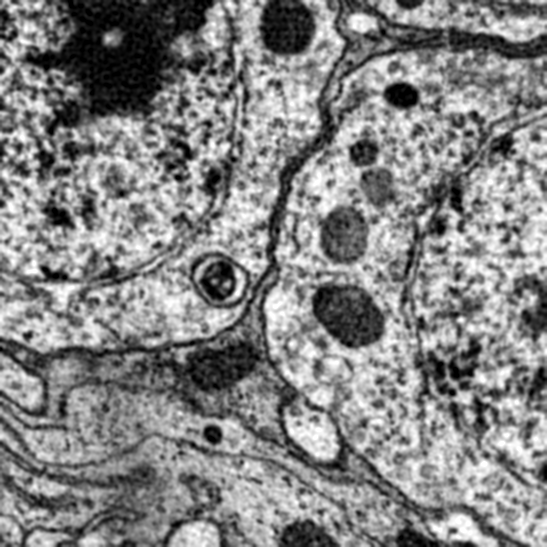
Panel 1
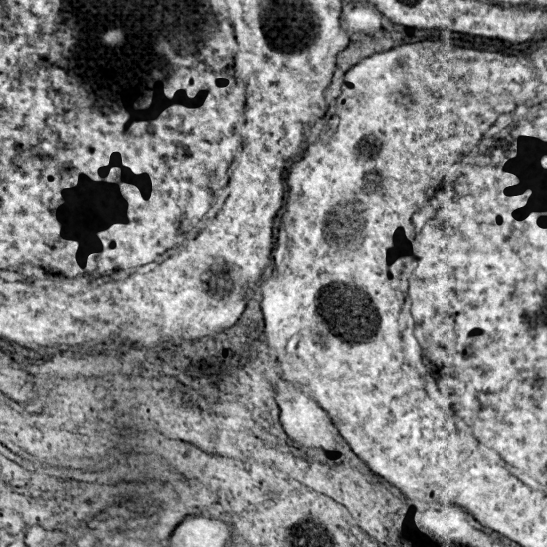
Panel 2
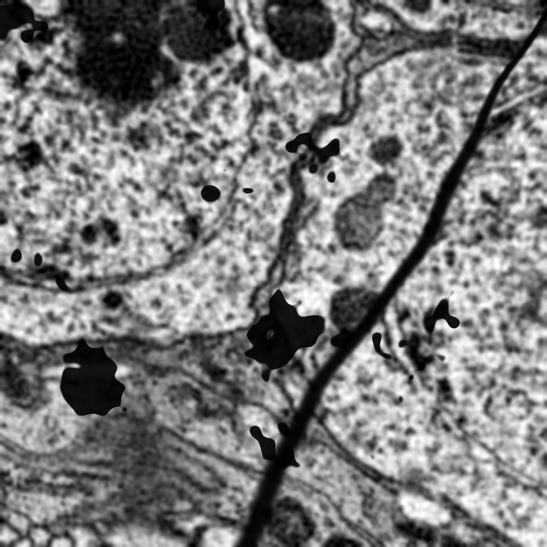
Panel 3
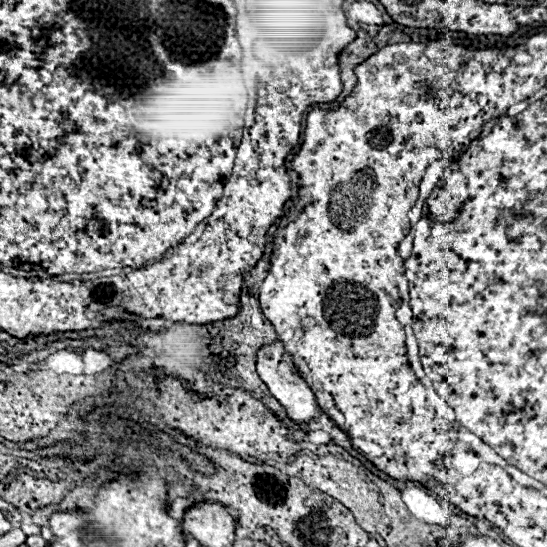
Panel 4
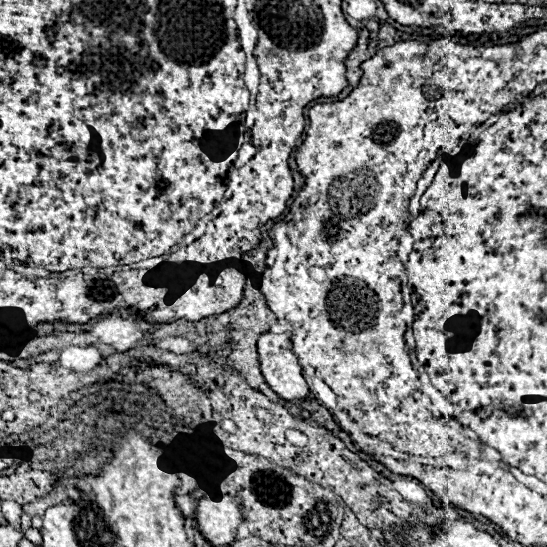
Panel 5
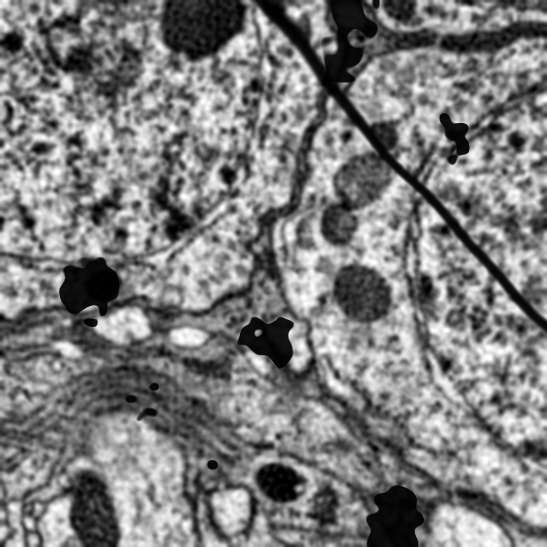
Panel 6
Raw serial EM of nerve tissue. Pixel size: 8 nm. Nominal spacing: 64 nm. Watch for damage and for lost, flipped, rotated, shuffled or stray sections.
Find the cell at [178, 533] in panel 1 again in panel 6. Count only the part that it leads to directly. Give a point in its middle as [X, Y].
[232, 508]

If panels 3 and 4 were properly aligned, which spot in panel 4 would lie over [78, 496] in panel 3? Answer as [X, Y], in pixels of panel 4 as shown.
[70, 492]

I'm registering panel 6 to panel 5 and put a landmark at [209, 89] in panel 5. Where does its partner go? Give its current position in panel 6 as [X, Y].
[219, 80]

